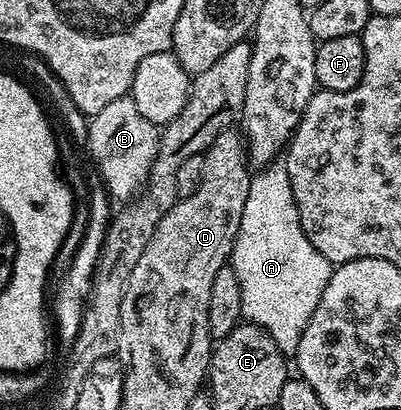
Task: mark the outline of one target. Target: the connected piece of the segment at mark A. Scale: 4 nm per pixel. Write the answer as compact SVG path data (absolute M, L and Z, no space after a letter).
M283 163L258 168L252 174L231 264L235 275L239 275L242 318L267 331L281 353L296 354L299 339L311 315L315 315L315 307L323 299L323 287L327 287L335 267L311 247L311 239L307 239L301 226L291 179Z

